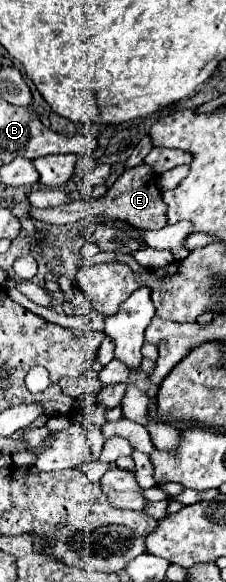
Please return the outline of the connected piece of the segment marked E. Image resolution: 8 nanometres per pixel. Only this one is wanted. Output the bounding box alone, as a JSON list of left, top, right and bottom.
[30,163,166,229]

